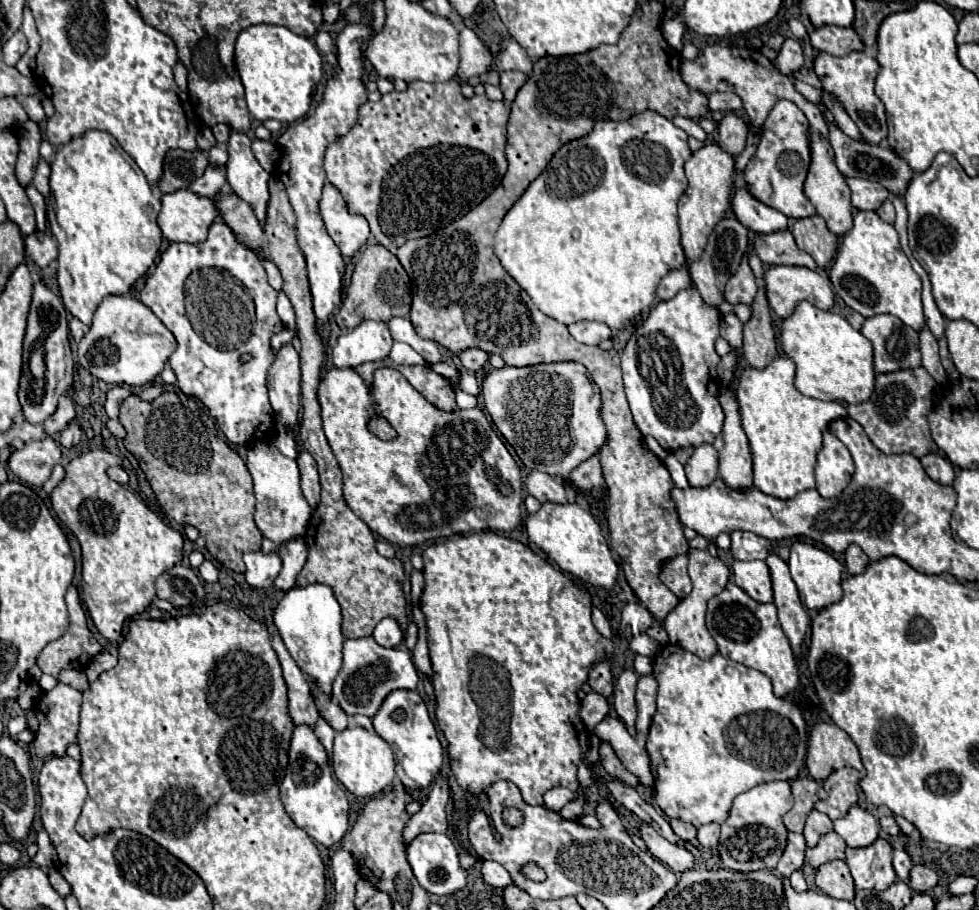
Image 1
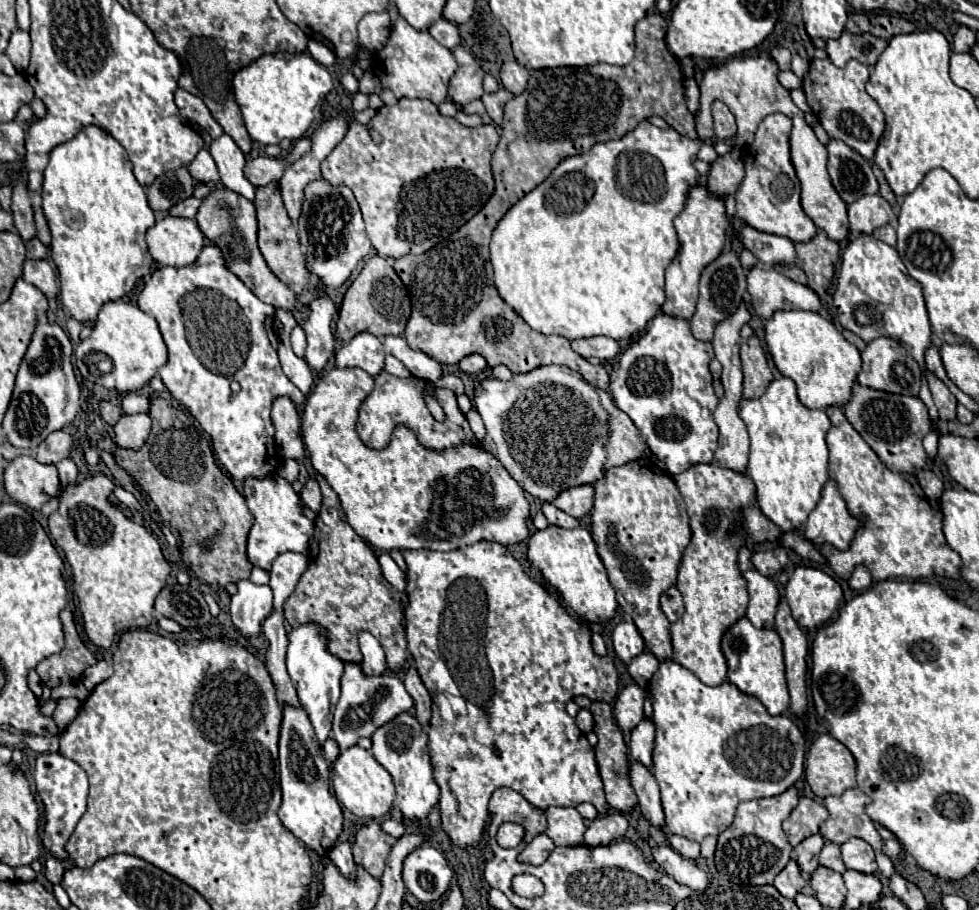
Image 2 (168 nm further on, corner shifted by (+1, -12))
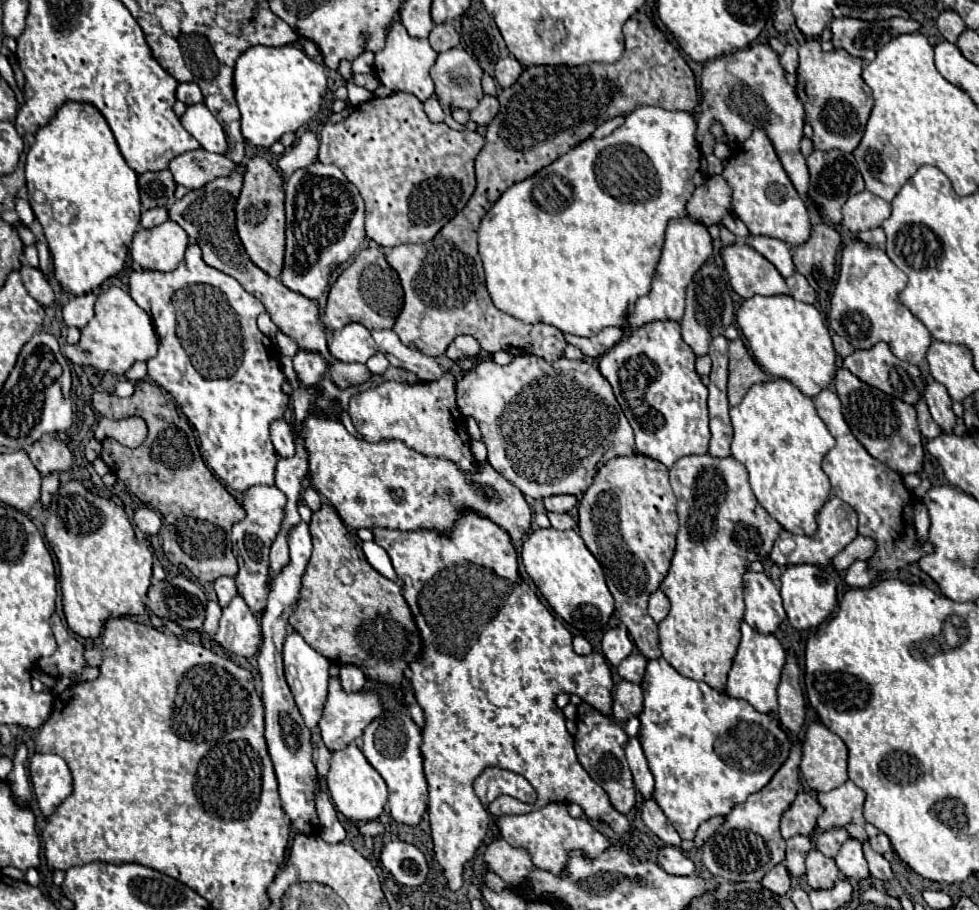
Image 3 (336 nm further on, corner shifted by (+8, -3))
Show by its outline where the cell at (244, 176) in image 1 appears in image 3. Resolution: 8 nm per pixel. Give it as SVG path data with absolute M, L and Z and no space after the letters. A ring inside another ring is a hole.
M199 103L197 107L187 107L185 115L181 117L181 123L199 141L203 149L219 155L227 153L225 131L217 117L203 103Z

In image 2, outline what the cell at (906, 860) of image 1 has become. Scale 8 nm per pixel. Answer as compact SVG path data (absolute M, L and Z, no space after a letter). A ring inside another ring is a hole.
M850 788L850 790L846 790L844 794L840 794L840 796L828 796L826 800L824 800L824 806L828 808L828 812L830 812L830 818L820 826L820 834L826 838L826 840L830 840L830 842L834 842L834 844L844 844L844 842L848 842L850 840L850 836L854 836L854 838L860 838L860 840L864 840L864 842L868 842L870 846L872 846L872 850L874 850L874 854L876 854L876 864L878 864L878 872L882 874L882 876L886 876L886 878L890 878L896 870L894 870L894 866L892 866L892 860L882 852L882 838L878 836L878 832L876 832L876 828L874 828L874 824L872 824L872 820L866 816L866 812L864 812L864 808L866 808L866 804L868 804L868 796L860 790L860 788Z

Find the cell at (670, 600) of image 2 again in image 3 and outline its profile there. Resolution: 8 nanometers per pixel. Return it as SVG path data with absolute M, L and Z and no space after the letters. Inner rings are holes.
M657 589L655 593L651 593L651 597L649 597L649 609L647 609L647 611L649 611L649 615L651 615L657 623L667 617L669 609L671 609L671 603L669 603L667 595L665 595L661 589Z

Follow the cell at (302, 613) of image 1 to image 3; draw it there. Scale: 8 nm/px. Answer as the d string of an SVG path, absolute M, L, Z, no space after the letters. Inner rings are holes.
M293 631L287 635L285 639L285 645L283 645L283 663L285 663L285 677L287 677L287 683L291 687L291 693L295 697L295 703L305 719L305 725L309 729L317 727L319 723L319 717L321 717L321 711L323 711L323 705L325 705L325 699L327 699L327 681L329 681L329 667L331 667L331 661L317 653L313 647L309 647L303 637Z

